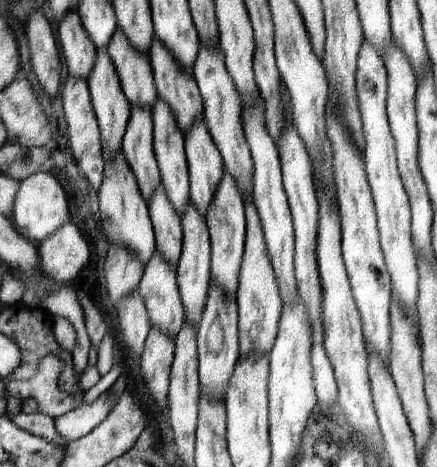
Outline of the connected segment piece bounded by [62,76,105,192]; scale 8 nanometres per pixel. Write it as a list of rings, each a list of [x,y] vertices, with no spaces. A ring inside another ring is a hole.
[[[69,76],[66,84],[64,84],[62,94],[63,115],[65,116],[67,133],[73,157],[77,162],[80,172],[83,173],[87,182],[90,184],[90,189],[93,189],[93,192],[96,192],[103,179],[103,168],[105,162],[103,160],[101,134],[94,114],[87,80],[75,76]]]

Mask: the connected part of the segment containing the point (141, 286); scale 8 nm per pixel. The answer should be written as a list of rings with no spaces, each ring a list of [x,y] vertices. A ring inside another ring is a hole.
[[[159,253],[145,264],[137,285],[147,309],[150,326],[156,326],[174,338],[185,326],[185,309],[177,286],[177,268]]]

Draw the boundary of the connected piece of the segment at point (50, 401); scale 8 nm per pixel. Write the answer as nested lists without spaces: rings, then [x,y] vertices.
[[[48,354],[38,366],[36,375],[29,380],[12,379],[5,384],[5,391],[12,400],[33,398],[39,413],[53,419],[78,409],[83,405],[84,393],[64,394],[58,386],[59,374],[65,368],[58,357]]]

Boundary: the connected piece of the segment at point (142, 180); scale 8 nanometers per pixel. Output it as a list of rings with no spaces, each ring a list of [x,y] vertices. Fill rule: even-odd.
[[[132,105],[131,118],[123,138],[122,152],[126,155],[140,184],[145,201],[160,183],[160,173],[154,154],[153,114],[149,106]]]

